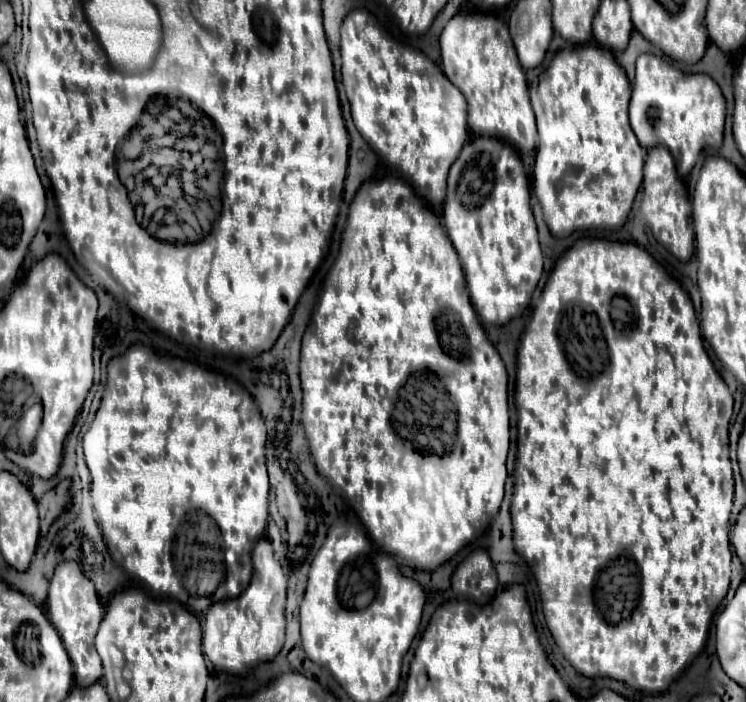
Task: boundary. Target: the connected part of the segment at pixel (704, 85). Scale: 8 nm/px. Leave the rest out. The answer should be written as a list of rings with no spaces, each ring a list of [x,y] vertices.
[[[640,54],[638,56],[638,60],[636,60],[636,80],[634,80],[632,100],[630,100],[632,130],[638,136],[638,142],[646,148],[658,146],[658,144],[670,148],[670,154],[674,156],[678,174],[682,178],[686,178],[690,174],[690,170],[694,168],[702,148],[722,144],[724,118],[726,118],[724,96],[722,96],[718,84],[708,74],[686,74],[682,70],[676,70],[674,66],[670,66],[660,56],[654,56],[654,54]]]

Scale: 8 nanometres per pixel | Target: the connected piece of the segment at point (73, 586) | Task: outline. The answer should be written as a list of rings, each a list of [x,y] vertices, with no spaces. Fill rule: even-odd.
[[[64,560],[56,566],[54,576],[50,580],[50,592],[46,600],[46,612],[54,628],[58,630],[64,648],[72,660],[74,676],[78,686],[90,686],[102,678],[102,662],[98,658],[96,646],[94,646],[94,636],[98,632],[98,626],[102,622],[104,610],[98,600],[96,588],[90,578],[86,578],[74,560]]]

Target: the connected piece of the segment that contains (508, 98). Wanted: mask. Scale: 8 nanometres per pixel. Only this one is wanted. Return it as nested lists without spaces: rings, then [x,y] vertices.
[[[484,12],[456,14],[440,34],[440,58],[448,80],[466,96],[468,126],[472,132],[502,138],[522,154],[534,150],[536,126],[526,76],[508,26],[500,18]]]

